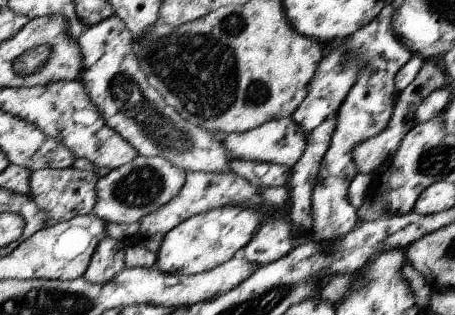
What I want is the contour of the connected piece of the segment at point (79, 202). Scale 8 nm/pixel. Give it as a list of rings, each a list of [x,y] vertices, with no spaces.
[[[45,168],[35,170],[30,175],[29,197],[37,203],[39,209],[47,213],[46,227],[69,221],[75,216],[84,216],[91,213],[97,202],[96,183],[99,178],[94,171],[75,170],[72,168]]]

